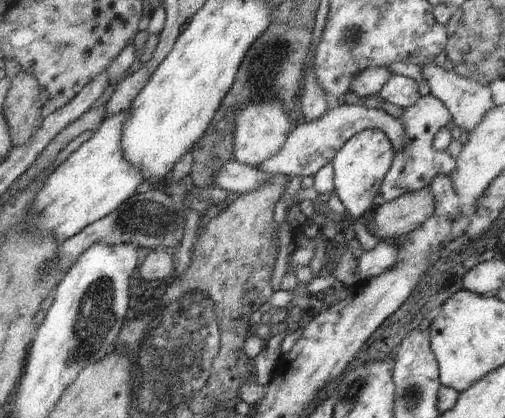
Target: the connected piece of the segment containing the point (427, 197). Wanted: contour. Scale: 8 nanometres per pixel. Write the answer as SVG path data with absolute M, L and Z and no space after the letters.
M424 187L386 201L373 210L373 220L369 229L378 239L408 235L436 212L435 194L430 187Z

